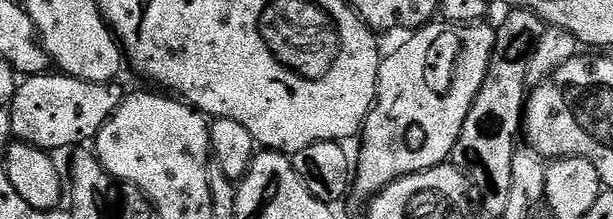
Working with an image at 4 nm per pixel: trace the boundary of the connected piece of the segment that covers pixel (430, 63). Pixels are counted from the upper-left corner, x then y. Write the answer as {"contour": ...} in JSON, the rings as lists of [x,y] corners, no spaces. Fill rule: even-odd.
{"contour":[[[433,22],[425,24],[423,28],[415,29],[412,36],[405,44],[400,44],[392,53],[385,55],[380,62],[380,73],[378,74],[378,86],[376,87],[376,102],[373,104],[370,114],[364,119],[362,129],[362,139],[360,144],[360,161],[357,159],[354,164],[354,196],[363,202],[371,201],[377,192],[381,192],[386,186],[390,186],[396,180],[401,180],[404,176],[409,176],[415,172],[424,172],[427,168],[436,168],[445,163],[451,157],[454,146],[458,142],[458,134],[462,134],[462,126],[466,122],[466,114],[470,114],[470,106],[482,90],[482,82],[486,78],[486,70],[490,66],[492,51],[496,45],[496,28],[488,22],[479,24],[450,24],[447,22]]]}

